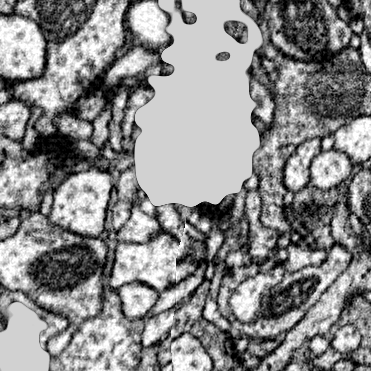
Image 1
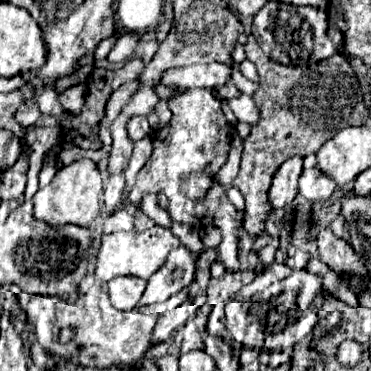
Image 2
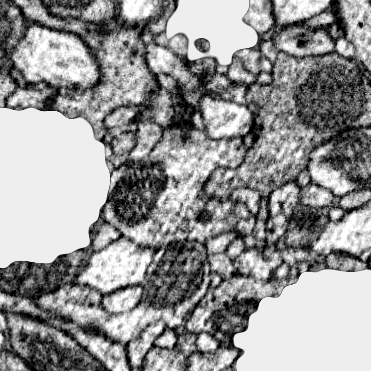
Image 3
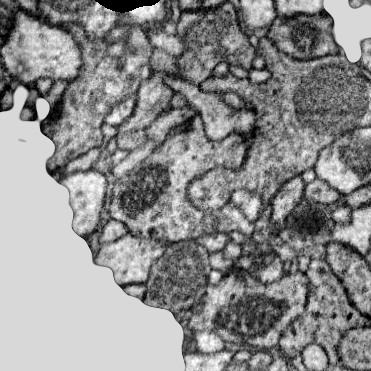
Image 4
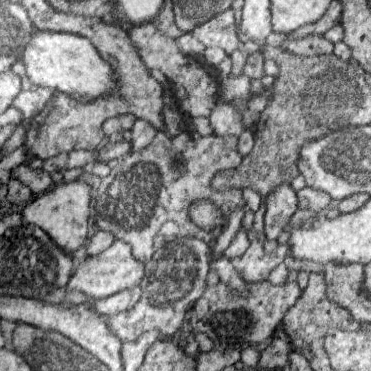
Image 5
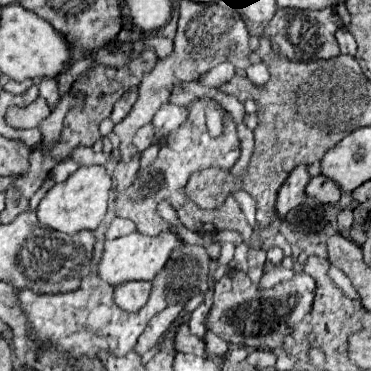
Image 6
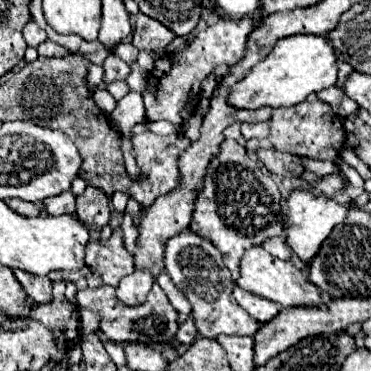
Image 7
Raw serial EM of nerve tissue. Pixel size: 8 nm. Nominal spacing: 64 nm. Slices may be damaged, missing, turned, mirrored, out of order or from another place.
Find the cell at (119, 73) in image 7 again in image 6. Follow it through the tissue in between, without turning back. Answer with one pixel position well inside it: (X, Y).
(208, 34)

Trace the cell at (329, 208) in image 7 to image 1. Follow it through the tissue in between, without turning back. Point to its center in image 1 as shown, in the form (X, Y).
(80, 205)

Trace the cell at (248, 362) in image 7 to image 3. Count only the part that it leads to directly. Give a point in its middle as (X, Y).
(137, 350)

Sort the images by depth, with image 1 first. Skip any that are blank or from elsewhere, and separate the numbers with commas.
1, 2, 6, 4, 3, 5, 7

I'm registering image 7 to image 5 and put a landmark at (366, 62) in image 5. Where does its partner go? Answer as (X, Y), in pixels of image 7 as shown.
(4, 62)

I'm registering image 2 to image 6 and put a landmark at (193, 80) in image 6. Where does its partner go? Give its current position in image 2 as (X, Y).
(183, 79)

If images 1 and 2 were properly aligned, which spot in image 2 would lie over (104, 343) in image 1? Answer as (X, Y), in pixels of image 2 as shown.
(116, 332)

